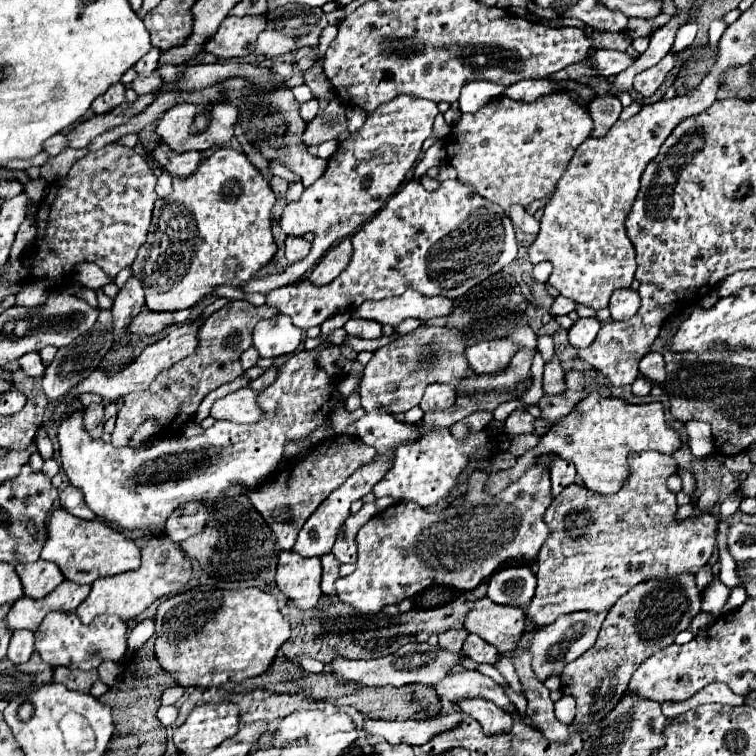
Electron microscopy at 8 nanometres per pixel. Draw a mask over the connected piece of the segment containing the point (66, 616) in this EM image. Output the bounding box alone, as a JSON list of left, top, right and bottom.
[36,613,126,669]

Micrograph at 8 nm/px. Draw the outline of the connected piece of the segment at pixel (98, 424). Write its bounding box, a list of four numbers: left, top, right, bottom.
[84,403,104,439]

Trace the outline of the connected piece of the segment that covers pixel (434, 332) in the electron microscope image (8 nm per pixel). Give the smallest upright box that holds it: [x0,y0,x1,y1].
[360,325,474,415]

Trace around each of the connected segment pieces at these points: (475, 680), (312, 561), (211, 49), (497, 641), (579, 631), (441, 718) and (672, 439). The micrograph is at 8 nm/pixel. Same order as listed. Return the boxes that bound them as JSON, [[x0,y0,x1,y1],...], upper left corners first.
[[432,671,514,713],[276,551,322,609],[204,15,266,59],[464,597,526,655],[528,611,606,683],[362,713,462,745],[485,391,680,496]]

